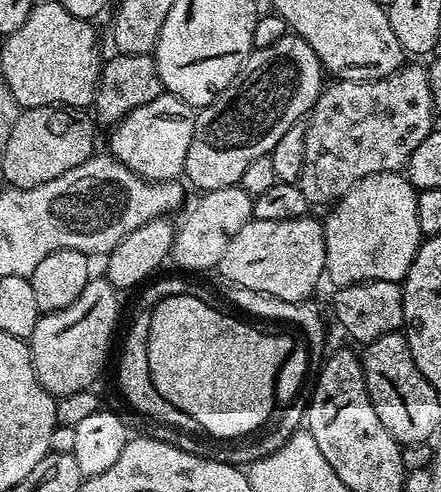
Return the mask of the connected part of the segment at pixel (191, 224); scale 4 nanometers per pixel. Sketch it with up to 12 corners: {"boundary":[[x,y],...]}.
{"boundary":[[241,185],[197,195],[177,223],[170,258],[211,270],[254,198]]}

